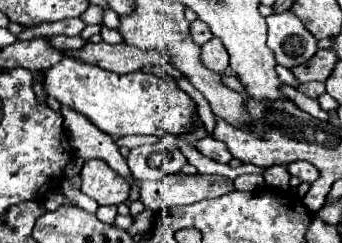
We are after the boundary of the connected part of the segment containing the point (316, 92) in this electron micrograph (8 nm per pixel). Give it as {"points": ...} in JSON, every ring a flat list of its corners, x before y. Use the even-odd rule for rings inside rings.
{"points":[[308,82,308,84,302,84,300,86,300,92,310,96,310,98,318,98,320,94,324,94,324,84,320,82]]}

